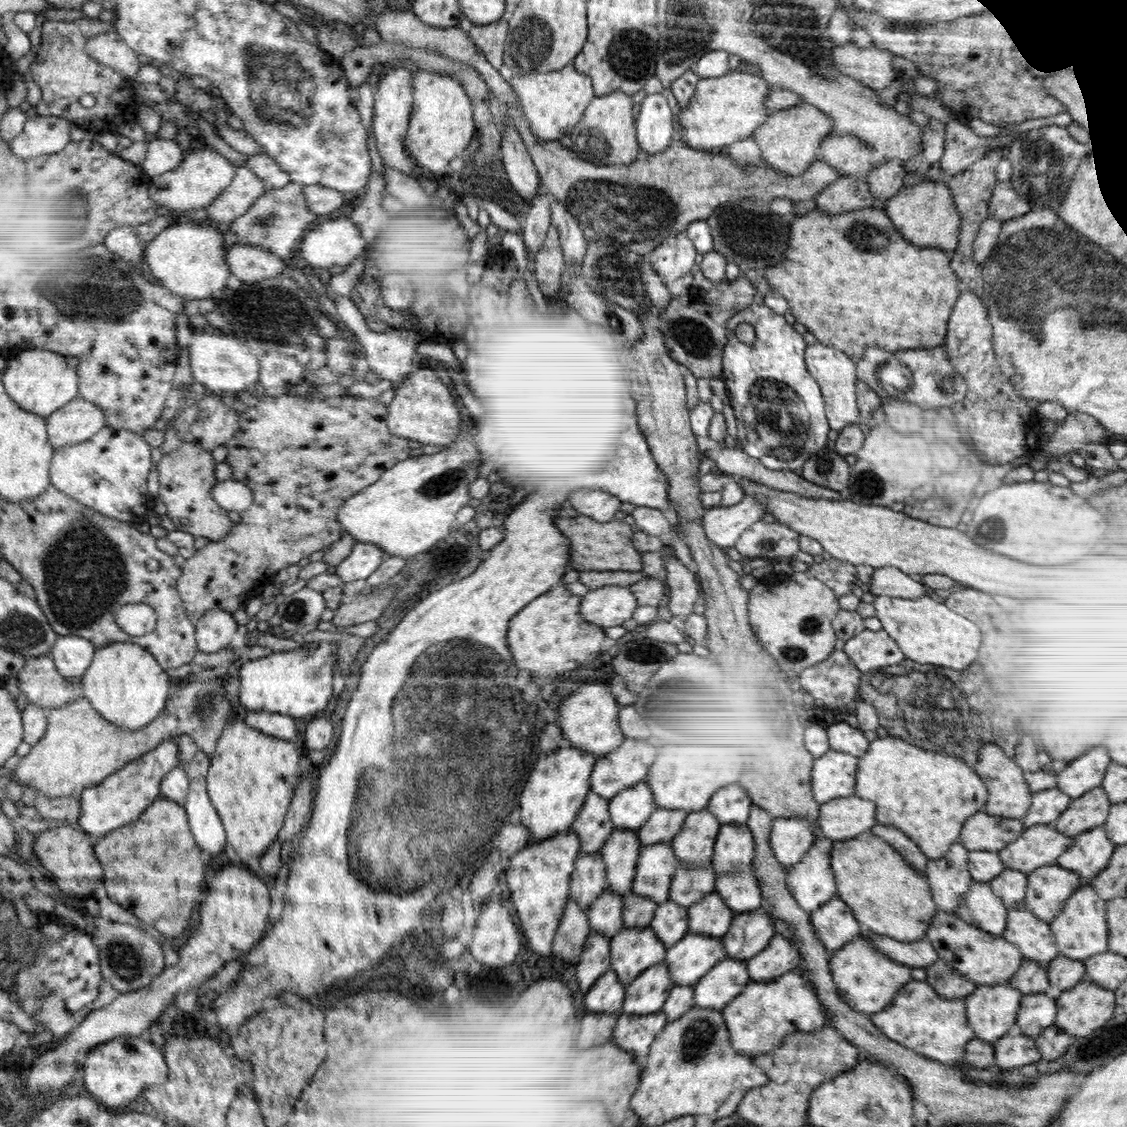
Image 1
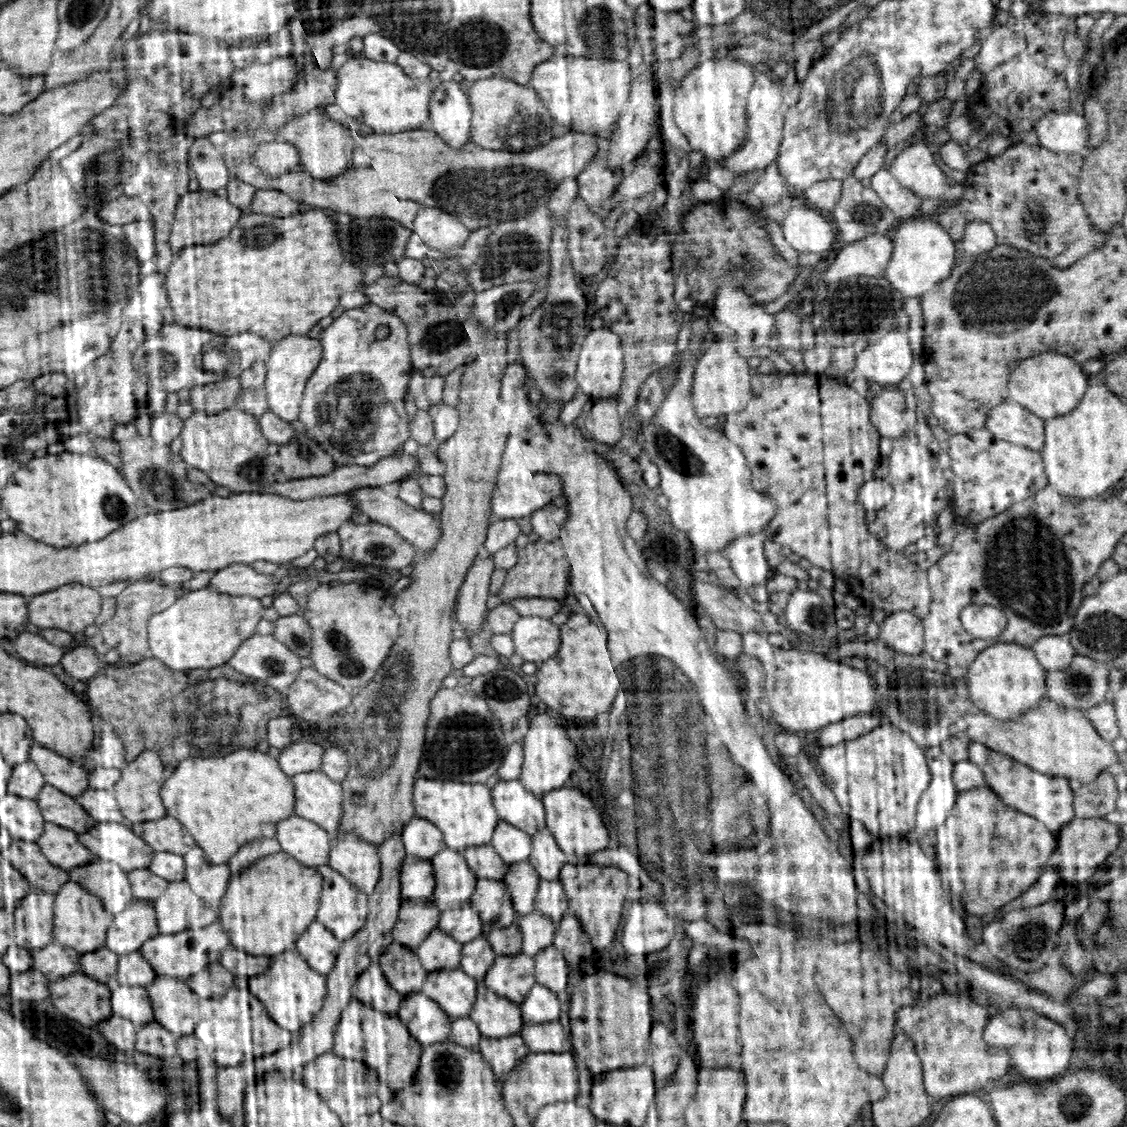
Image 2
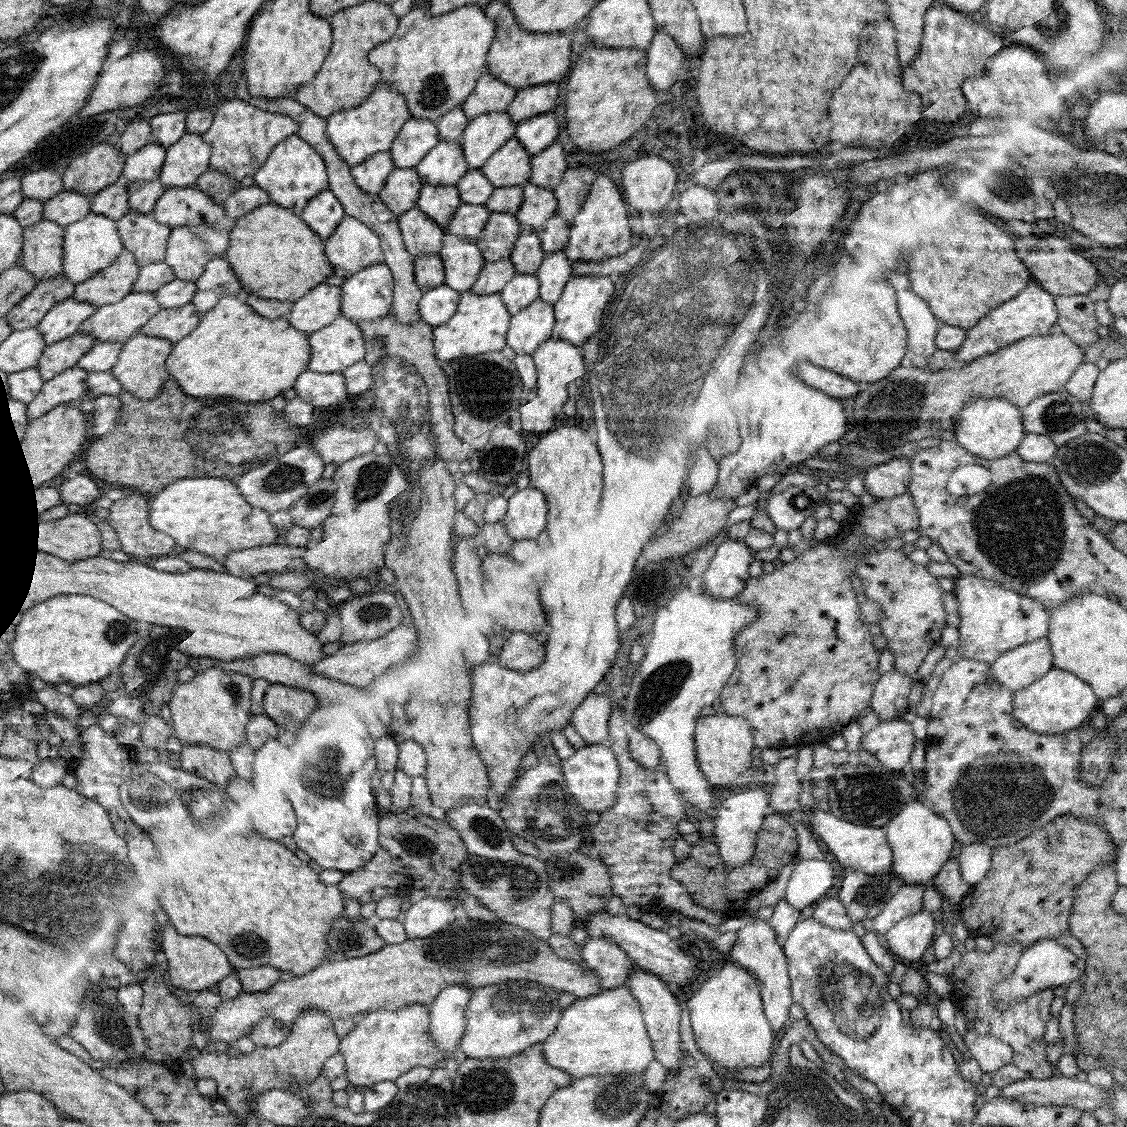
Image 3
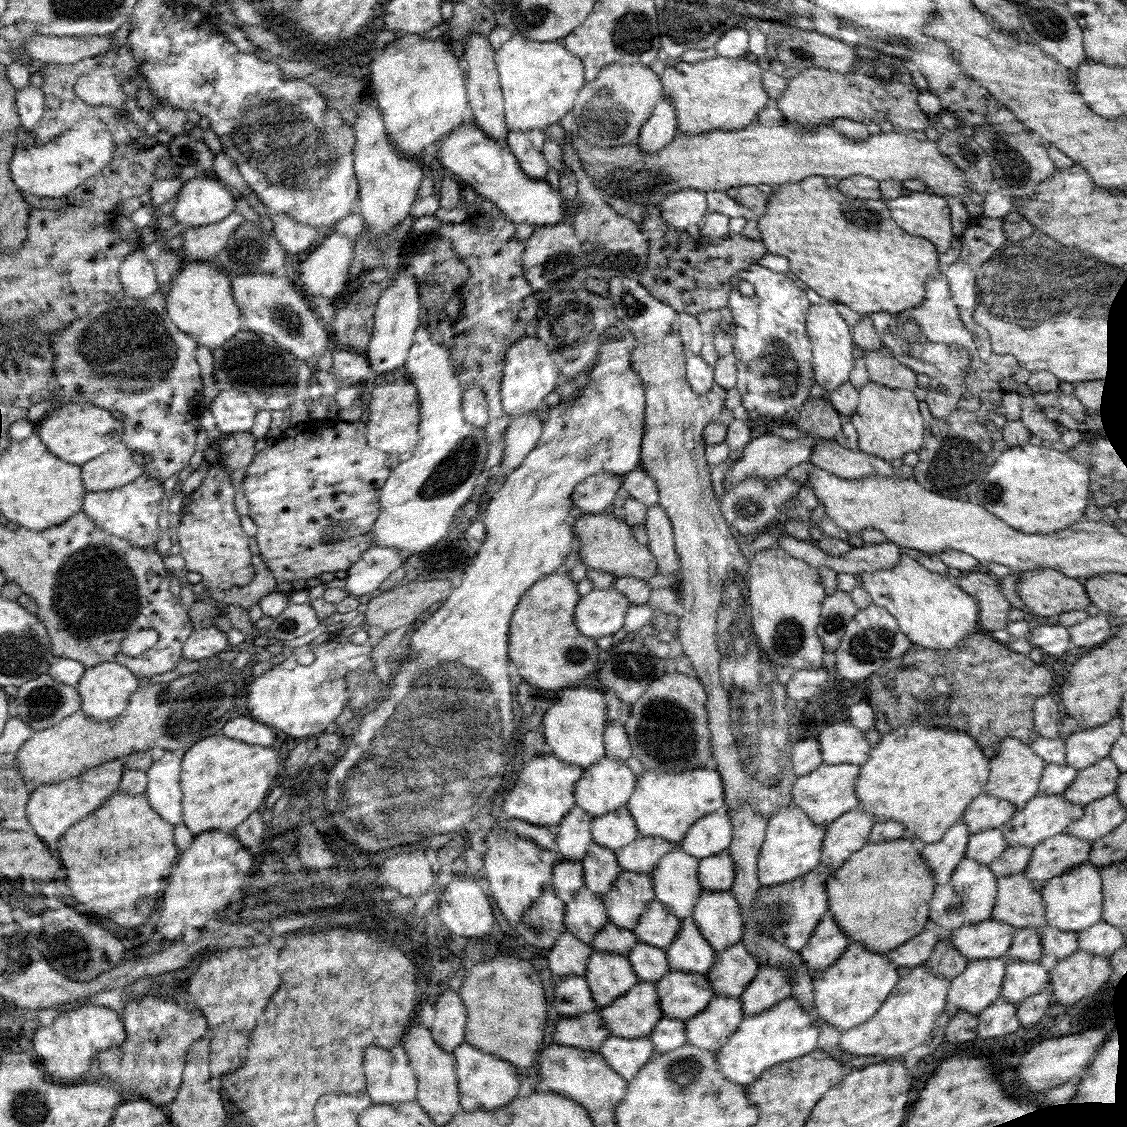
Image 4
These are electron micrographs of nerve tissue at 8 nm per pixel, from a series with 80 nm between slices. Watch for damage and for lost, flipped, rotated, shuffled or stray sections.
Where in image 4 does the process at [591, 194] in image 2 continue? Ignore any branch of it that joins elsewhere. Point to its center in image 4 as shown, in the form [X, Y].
[527, 149]

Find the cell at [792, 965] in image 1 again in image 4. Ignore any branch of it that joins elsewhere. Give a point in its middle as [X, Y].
[771, 984]

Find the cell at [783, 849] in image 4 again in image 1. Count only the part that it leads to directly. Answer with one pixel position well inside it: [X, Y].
[789, 837]

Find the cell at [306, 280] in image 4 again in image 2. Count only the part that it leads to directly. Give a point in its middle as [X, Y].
[806, 232]

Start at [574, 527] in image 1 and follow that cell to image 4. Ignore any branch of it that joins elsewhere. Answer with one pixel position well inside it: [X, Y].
[607, 544]

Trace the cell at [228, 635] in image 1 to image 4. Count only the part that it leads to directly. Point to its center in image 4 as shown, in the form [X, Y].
[204, 643]

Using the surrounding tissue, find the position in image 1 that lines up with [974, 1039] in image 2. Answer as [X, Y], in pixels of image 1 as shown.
[177, 1068]

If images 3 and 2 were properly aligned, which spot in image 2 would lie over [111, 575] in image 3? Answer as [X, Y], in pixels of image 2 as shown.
[110, 565]

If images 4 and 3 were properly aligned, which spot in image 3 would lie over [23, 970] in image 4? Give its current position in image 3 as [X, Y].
[1054, 167]

